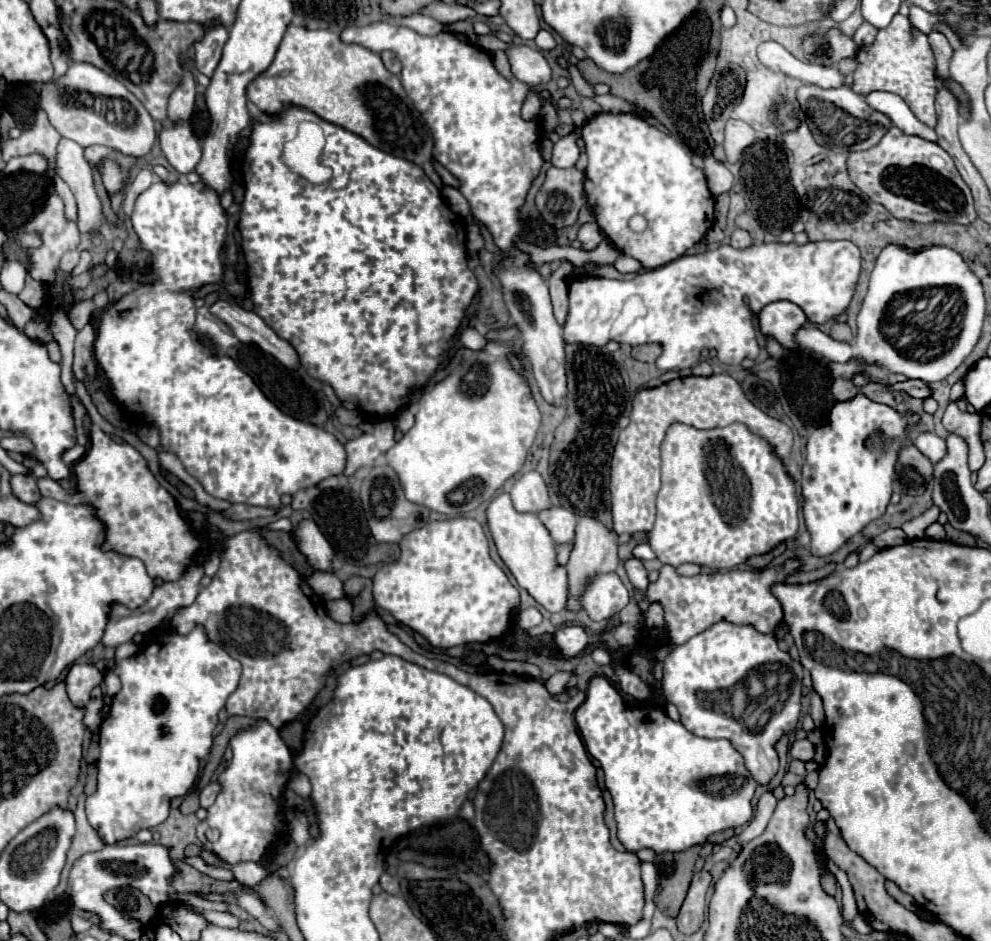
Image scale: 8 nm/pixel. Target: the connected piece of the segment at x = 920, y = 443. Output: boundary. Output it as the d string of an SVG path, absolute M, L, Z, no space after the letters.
M935 432L919 434L919 438L915 440L915 448L919 448L919 452L923 452L933 464L937 464L947 454L945 440L939 438Z

